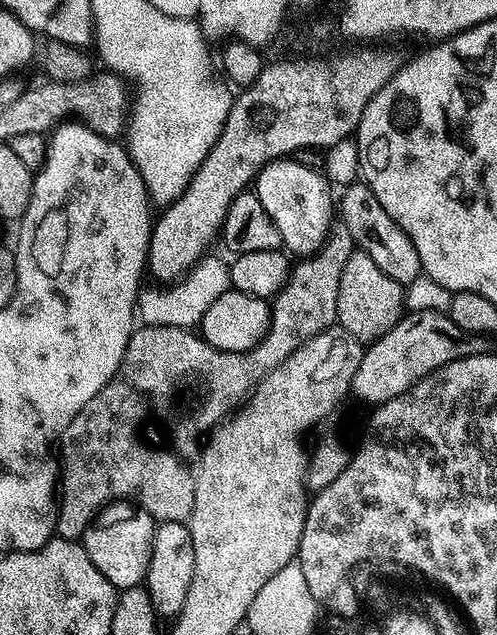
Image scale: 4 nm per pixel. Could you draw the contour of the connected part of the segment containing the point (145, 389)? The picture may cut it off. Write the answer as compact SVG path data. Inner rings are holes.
M337 228L330 233L318 253L298 261L301 263L292 267L288 282L276 298L272 299L269 333L256 348L246 350L244 354L215 350L189 328L138 325L129 337L116 376L99 392L95 392L91 400L87 400L79 416L71 420L71 424L62 434L63 456L61 455L56 537L78 541L100 510L110 502L118 500L133 499L158 523L188 521L194 510L196 479L192 471L188 471L171 453L150 446L144 431L149 417L154 414L163 425L170 425L165 434L173 447L179 450L191 449L201 435L204 437L206 432L212 431L226 415L236 410L249 397L253 387L259 385L275 368L279 368L279 364L283 364L283 360L287 360L291 352L295 352L307 340L337 322L339 276L343 276L343 264L347 264L347 256L351 256L354 249L353 237L343 228ZM181 385L198 386L201 389L201 395L193 402L193 410L187 411L182 418L177 415L177 393L180 392Z

